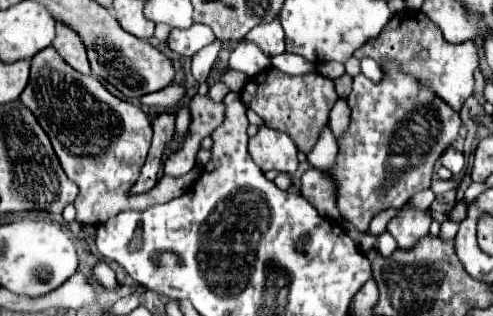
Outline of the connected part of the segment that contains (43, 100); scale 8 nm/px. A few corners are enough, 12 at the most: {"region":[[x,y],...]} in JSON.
{"region":[[36,53],[20,101],[80,187],[78,223],[180,197],[164,175],[128,193],[150,149],[140,107]]}

